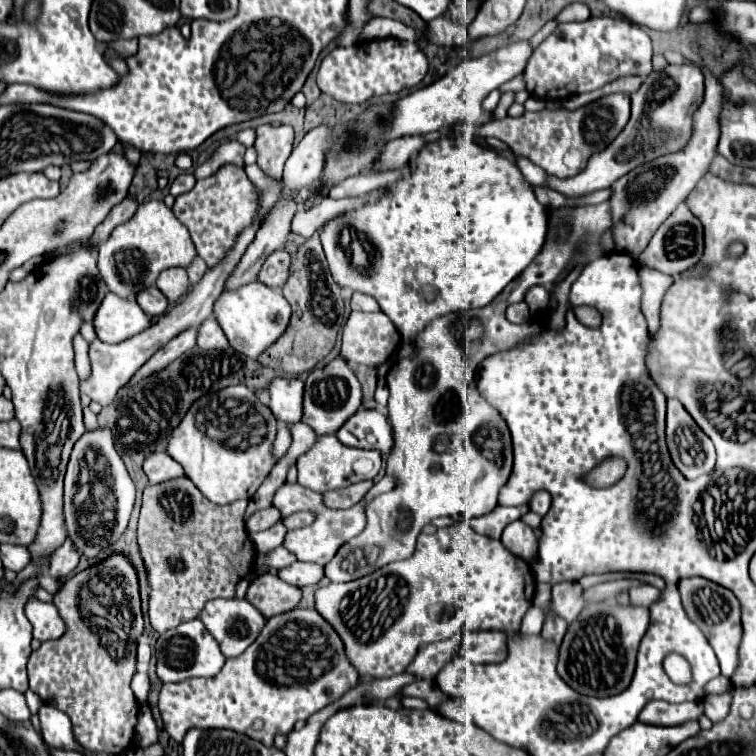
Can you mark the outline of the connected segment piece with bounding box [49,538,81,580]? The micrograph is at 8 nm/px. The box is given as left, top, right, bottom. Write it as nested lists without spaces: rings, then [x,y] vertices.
[[[67,538],[65,544],[61,548],[57,548],[57,552],[51,556],[51,566],[49,566],[49,574],[57,580],[67,578],[79,564],[79,552],[73,548],[71,540]]]

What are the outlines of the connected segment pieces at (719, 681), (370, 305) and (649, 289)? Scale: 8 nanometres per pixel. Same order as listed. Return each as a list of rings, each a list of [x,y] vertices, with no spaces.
[[[719,675],[719,678],[714,678],[705,686],[705,694],[723,694],[725,690],[731,688],[731,681],[725,676]]]
[[[355,292],[351,298],[351,310],[363,310],[363,312],[379,312],[379,304],[375,302],[375,298],[367,296],[367,294],[359,294]]]
[[[639,268],[639,278],[641,278],[641,288],[643,288],[643,298],[641,298],[641,308],[649,326],[649,332],[657,332],[659,330],[659,308],[661,308],[661,300],[667,292],[667,288],[671,286],[673,278],[667,274],[661,274],[657,270]]]

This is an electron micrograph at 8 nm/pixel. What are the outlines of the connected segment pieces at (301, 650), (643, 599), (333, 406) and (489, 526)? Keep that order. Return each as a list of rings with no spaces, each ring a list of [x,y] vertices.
[[[295,608],[287,614],[279,614],[267,620],[259,638],[237,658],[229,658],[221,672],[211,678],[187,678],[177,684],[163,684],[159,692],[159,714],[167,734],[175,742],[183,742],[183,736],[191,728],[227,728],[241,732],[253,740],[273,746],[275,734],[289,734],[297,720],[307,720],[317,710],[335,702],[345,692],[359,684],[357,668],[349,662],[345,646],[333,626],[321,618],[315,608]]]
[[[641,584],[641,586],[633,586],[633,590],[629,590],[629,598],[633,606],[645,606],[649,608],[657,598],[659,598],[659,590],[649,586],[649,584]]]
[[[335,358],[325,368],[313,370],[305,380],[305,394],[303,394],[303,418],[305,424],[345,424],[349,416],[357,412],[361,406],[361,386],[355,374],[347,368],[343,358]]]
[[[497,506],[493,512],[469,520],[469,524],[471,524],[471,528],[473,528],[475,532],[479,532],[479,534],[483,534],[483,536],[499,538],[501,532],[503,532],[503,528],[505,528],[509,522],[519,520],[527,510],[529,510],[527,506],[513,506],[513,508]]]

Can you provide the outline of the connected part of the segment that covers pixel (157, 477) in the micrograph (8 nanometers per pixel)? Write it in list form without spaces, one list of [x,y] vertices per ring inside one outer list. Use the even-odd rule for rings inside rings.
[[[153,452],[143,462],[143,472],[147,474],[151,484],[173,480],[183,476],[183,468],[167,454],[167,452]]]

